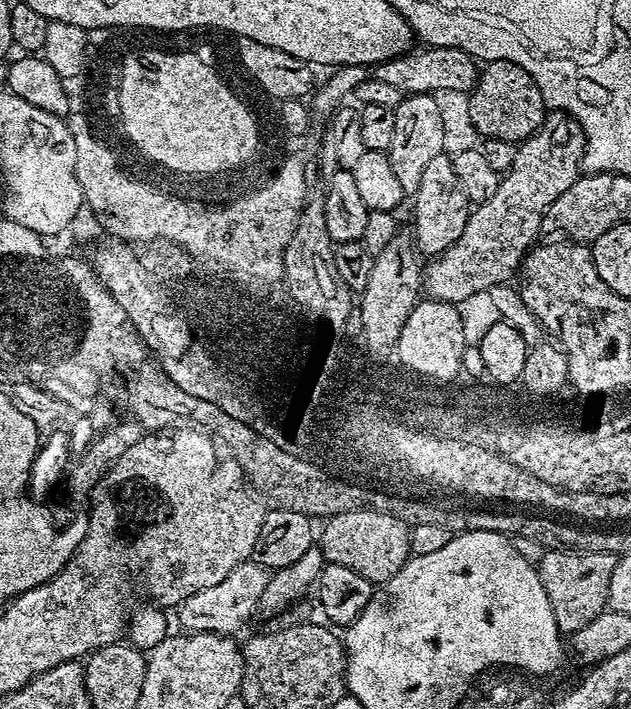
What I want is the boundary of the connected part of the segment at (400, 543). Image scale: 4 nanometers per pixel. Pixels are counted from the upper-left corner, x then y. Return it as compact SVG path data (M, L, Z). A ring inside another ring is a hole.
M372 509L355 510L354 513L329 516L323 521L324 529L318 532L318 552L329 564L347 566L354 574L362 574L374 586L384 584L412 556L410 550L410 528L391 517L390 514L378 513Z

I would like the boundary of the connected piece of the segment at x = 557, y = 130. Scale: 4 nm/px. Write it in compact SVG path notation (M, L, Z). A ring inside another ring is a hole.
M549 111L546 122L536 133L519 145L516 157L508 172L500 177L498 191L494 198L485 204L477 204L468 213L468 221L462 230L462 234L454 244L441 252L439 256L429 259L426 264L426 292L433 300L441 300L447 304L459 305L464 299L479 291L486 291L496 284L507 284L512 280L511 276L521 271L524 258L530 249L537 243L541 235L544 215L546 210L582 174L580 163L584 157L584 131L578 122L571 116L565 116L562 112Z

